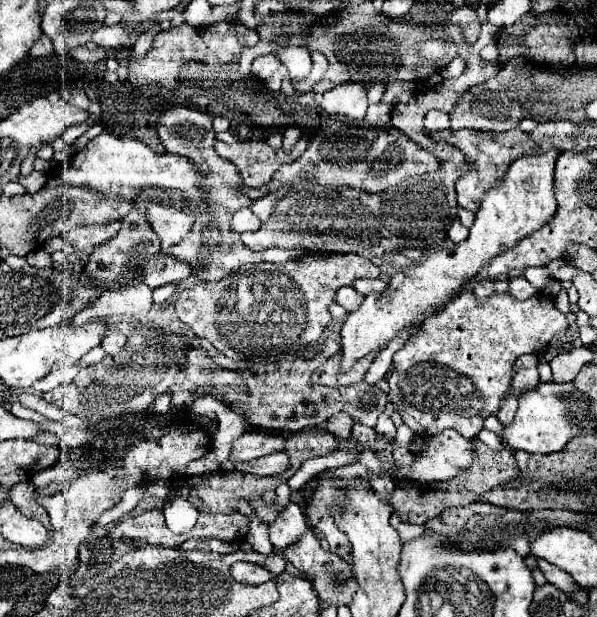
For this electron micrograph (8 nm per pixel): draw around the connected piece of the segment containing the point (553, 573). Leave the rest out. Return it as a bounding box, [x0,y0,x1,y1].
[537,559,577,593]

